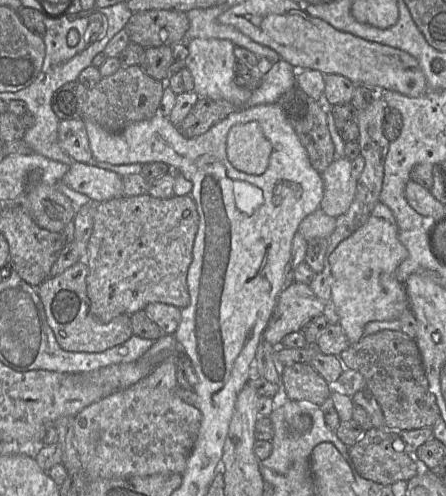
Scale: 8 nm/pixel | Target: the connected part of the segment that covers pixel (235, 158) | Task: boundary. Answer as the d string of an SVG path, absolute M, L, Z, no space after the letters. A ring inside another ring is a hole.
M257 121L237 124L227 135L227 157L232 166L246 174L261 175L268 167L272 145Z

